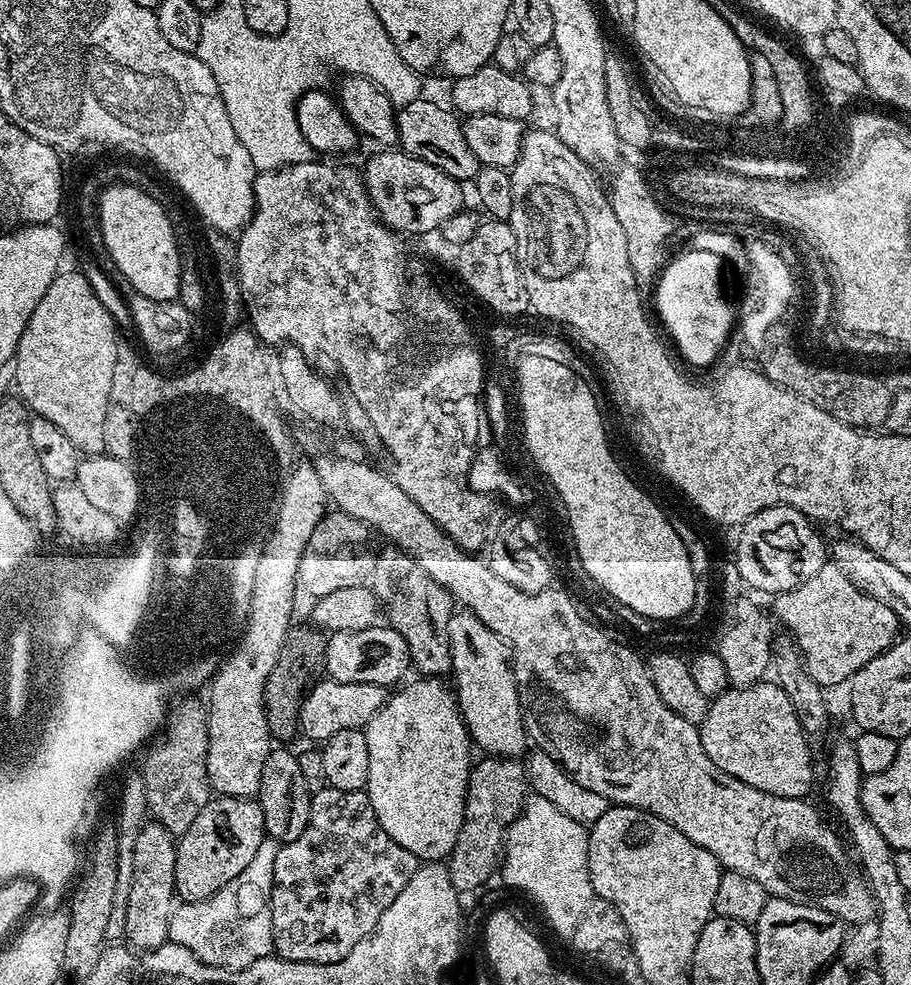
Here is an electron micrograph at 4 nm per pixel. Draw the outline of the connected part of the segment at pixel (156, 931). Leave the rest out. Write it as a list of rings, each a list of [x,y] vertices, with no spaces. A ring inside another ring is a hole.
[[[153,820],[139,830],[132,844],[132,882],[124,912],[124,928],[131,945],[142,950],[157,948],[168,937],[169,914],[174,906],[176,846],[172,834]]]

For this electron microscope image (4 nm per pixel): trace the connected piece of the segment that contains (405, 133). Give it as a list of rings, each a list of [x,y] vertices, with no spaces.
[[[421,98],[410,102],[396,113],[396,125],[400,135],[398,144],[415,160],[430,162],[438,170],[461,182],[475,181],[482,165],[474,158],[474,150],[466,146],[466,134],[461,117],[451,107],[443,108],[432,100]]]

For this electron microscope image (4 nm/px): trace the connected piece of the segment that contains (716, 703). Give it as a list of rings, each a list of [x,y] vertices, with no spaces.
[[[761,682],[728,687],[721,696],[709,703],[708,712],[698,727],[702,750],[706,750],[710,762],[714,762],[718,770],[766,794],[795,800],[803,800],[809,795],[807,792],[812,788],[812,752],[808,749],[810,740],[804,735],[790,698],[786,698],[786,690],[782,690],[779,684]]]

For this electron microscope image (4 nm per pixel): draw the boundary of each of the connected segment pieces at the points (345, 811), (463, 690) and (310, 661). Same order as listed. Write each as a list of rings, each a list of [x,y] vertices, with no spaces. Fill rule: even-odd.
[[[325,786],[322,791],[312,796],[312,809],[306,830],[302,830],[302,834],[298,838],[294,838],[294,842],[281,844],[278,854],[274,858],[272,946],[275,955],[282,960],[300,960],[304,964],[333,964],[346,958],[346,954],[350,954],[350,950],[354,950],[354,946],[366,939],[378,926],[378,918],[382,918],[386,906],[390,906],[390,902],[394,902],[394,898],[398,898],[398,894],[402,894],[402,886],[406,886],[406,882],[410,882],[410,878],[414,878],[417,867],[416,856],[410,854],[410,850],[398,846],[398,842],[394,842],[394,838],[390,838],[390,834],[386,834],[386,830],[382,830],[367,791],[343,792],[337,788]]]
[[[467,610],[453,611],[448,623],[448,644],[452,647],[450,676],[456,679],[454,695],[471,743],[485,748],[483,751],[493,756],[519,757],[529,738],[524,731],[524,711],[520,709],[512,673],[510,645]]]
[[[300,628],[297,632],[295,629],[285,639],[274,662],[274,670],[270,670],[270,678],[266,678],[264,687],[264,713],[268,731],[283,742],[288,742],[292,735],[297,735],[300,727],[300,708],[304,705],[304,697],[308,695],[308,689],[321,675],[324,667],[325,633],[308,628]]]

